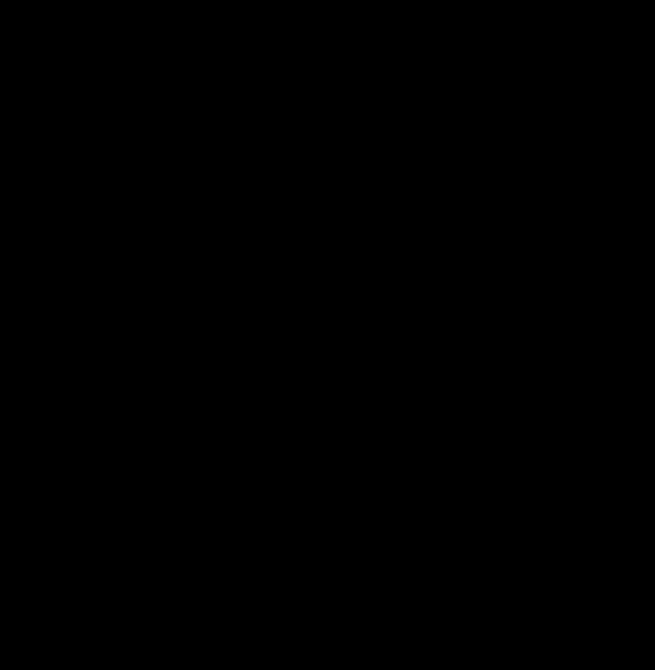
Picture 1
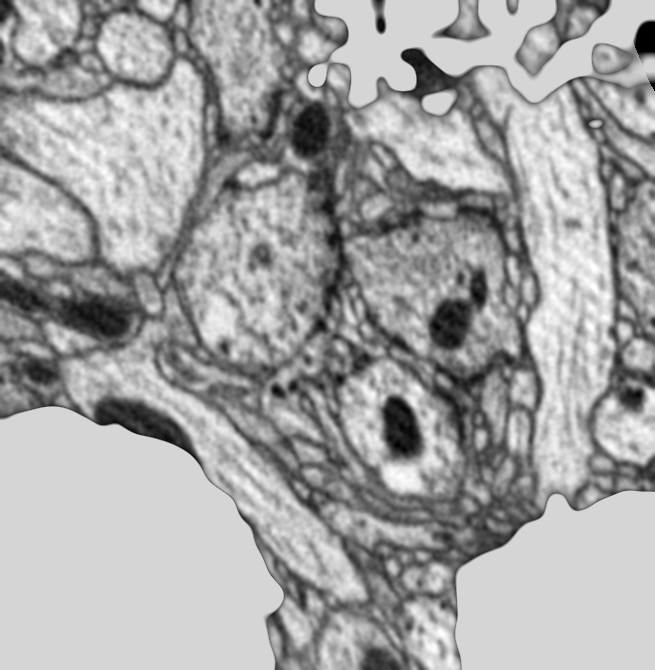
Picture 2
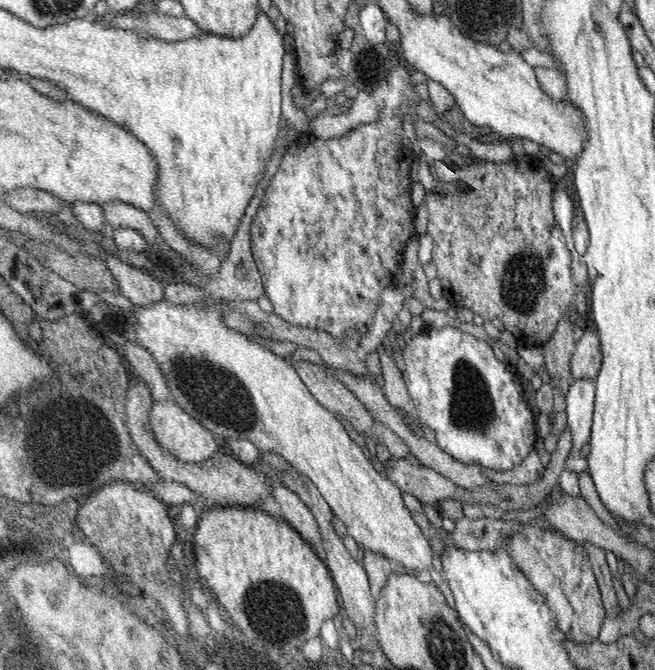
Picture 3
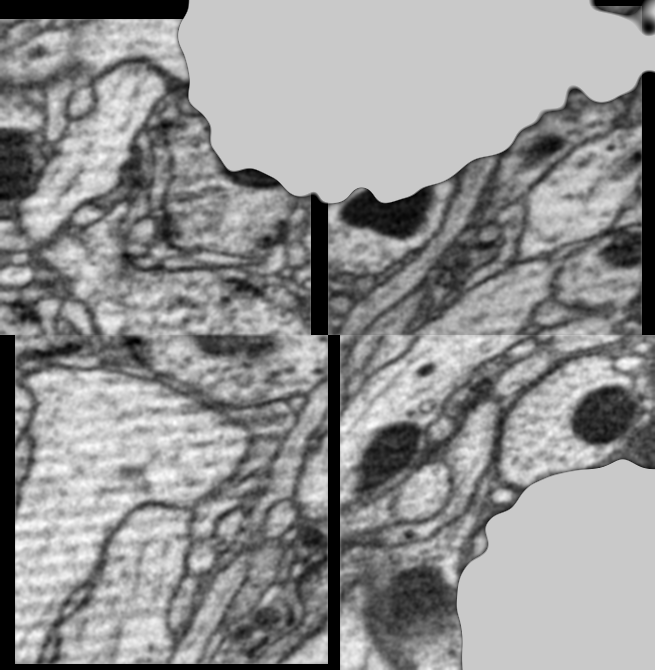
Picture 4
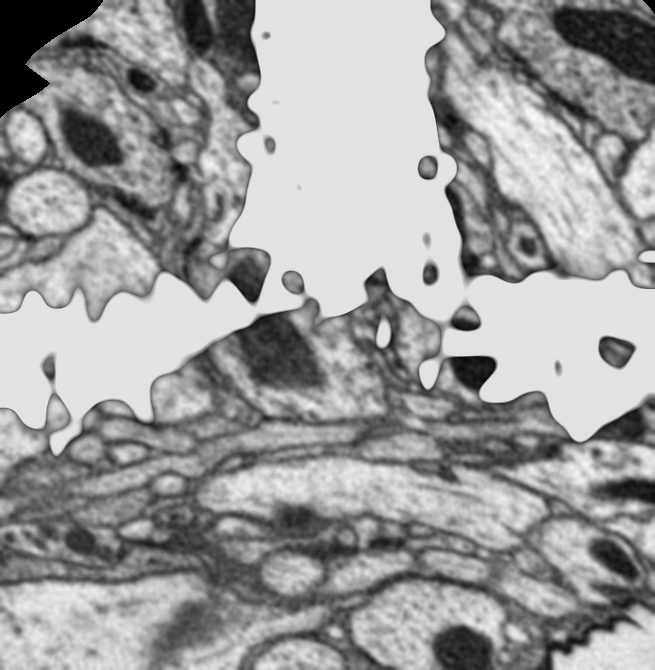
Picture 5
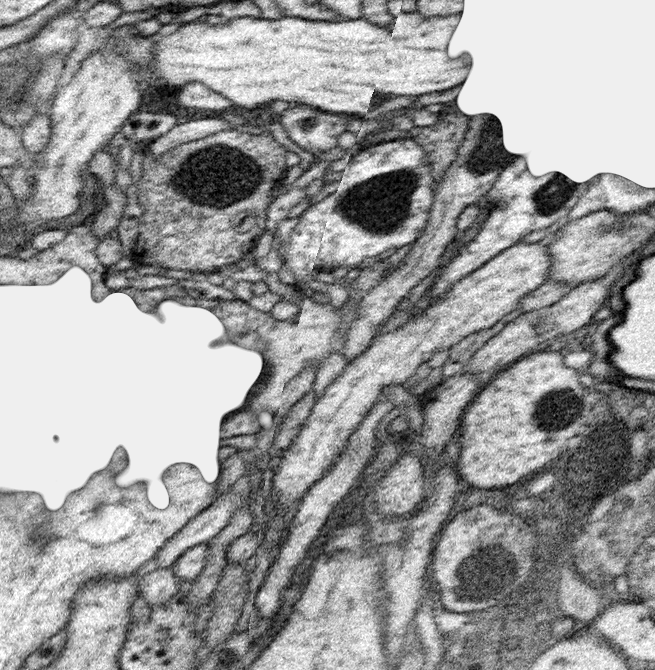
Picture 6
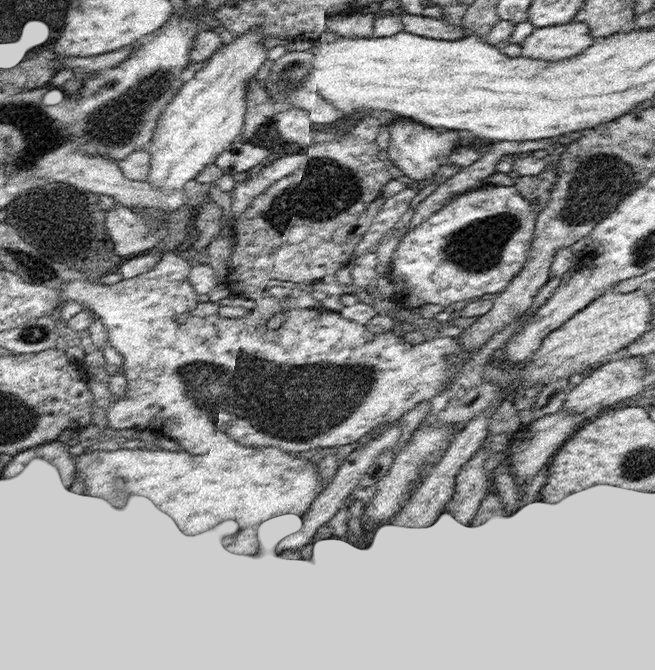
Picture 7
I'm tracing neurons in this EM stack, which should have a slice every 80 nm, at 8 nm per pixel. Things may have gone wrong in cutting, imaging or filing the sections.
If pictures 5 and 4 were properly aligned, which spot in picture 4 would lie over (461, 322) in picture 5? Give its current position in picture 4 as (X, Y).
(364, 198)

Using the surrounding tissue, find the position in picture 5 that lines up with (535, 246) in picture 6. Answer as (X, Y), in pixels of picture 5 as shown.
(554, 511)

